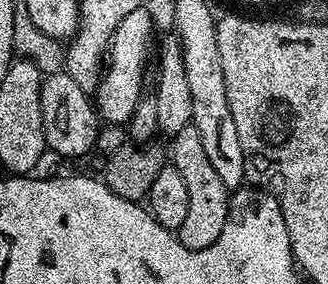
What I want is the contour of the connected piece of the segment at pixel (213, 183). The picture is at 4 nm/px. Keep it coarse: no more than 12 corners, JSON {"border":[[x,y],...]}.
{"border":[[197,126],[169,140],[189,194],[180,244],[205,250],[225,230],[229,189]]}

